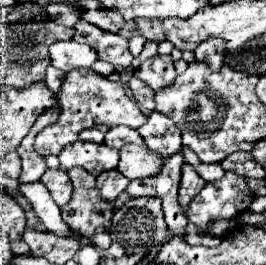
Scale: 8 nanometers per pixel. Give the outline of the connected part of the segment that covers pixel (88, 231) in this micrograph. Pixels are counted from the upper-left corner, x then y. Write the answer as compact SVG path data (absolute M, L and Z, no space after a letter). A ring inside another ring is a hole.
M73 168L69 172L73 182L73 198L67 206L61 208L63 222L77 234L89 238L89 242L97 248L111 246L111 216L115 212L115 202L105 200L95 186L95 176L83 172L81 168Z

